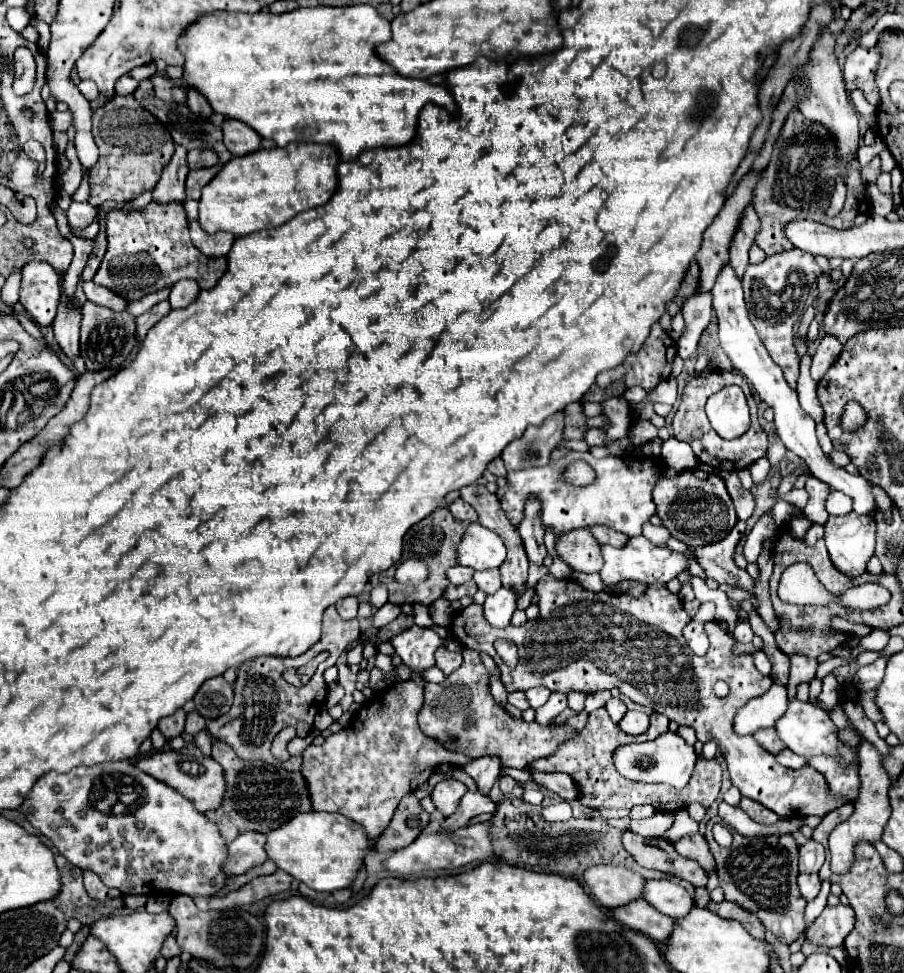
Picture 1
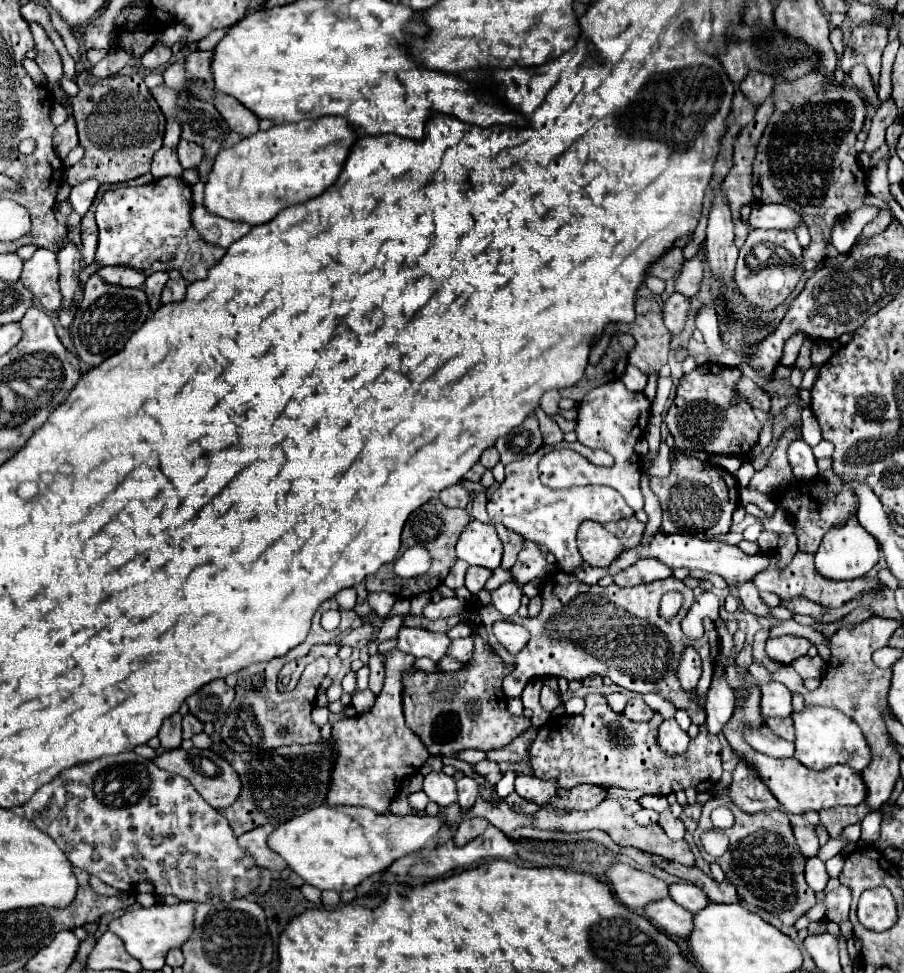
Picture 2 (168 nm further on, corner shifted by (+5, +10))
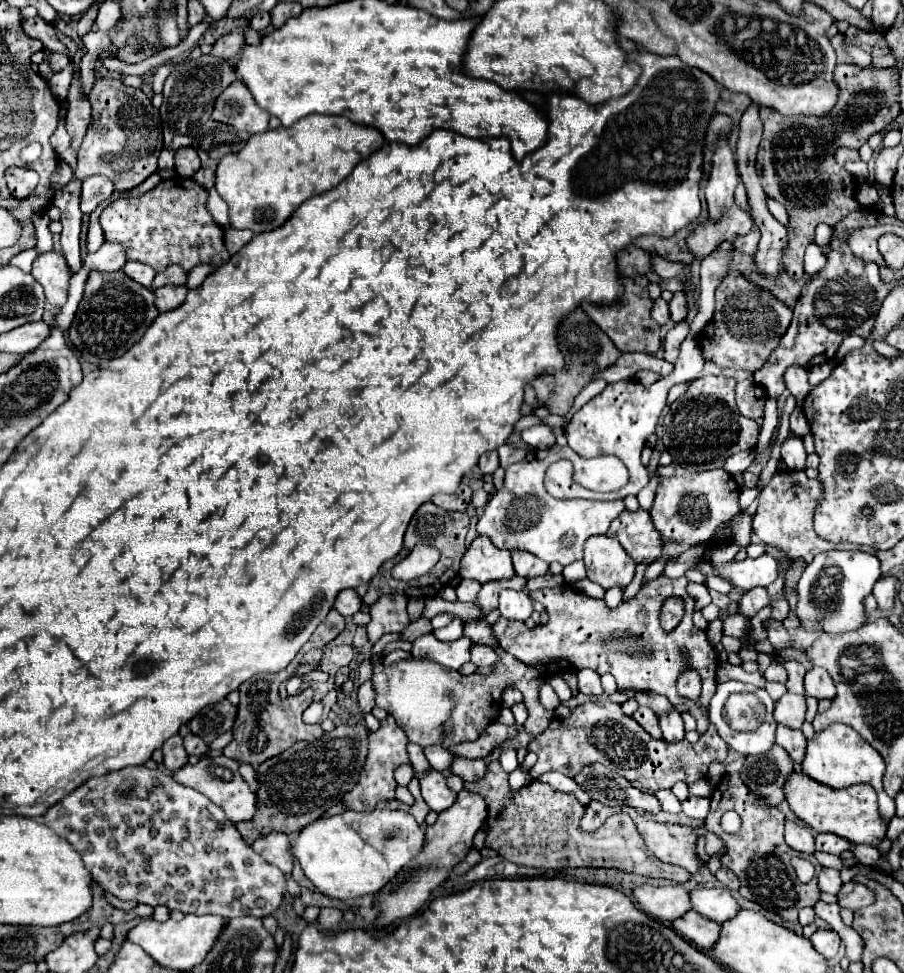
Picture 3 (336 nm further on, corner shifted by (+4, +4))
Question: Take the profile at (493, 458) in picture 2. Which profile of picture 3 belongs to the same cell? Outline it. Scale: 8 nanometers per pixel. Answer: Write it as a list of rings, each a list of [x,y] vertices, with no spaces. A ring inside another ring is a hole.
[[[490,452],[490,454],[484,454],[480,458],[480,464],[478,468],[482,470],[482,474],[494,474],[494,470],[500,466],[500,460],[498,460],[498,454],[496,452]]]

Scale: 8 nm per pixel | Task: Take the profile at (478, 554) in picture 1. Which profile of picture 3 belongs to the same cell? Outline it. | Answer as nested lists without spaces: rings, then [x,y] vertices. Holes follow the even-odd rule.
[[[478,534],[460,562],[460,576],[478,580],[480,584],[490,580],[512,578],[514,568],[512,568],[510,552],[494,546],[488,536]]]

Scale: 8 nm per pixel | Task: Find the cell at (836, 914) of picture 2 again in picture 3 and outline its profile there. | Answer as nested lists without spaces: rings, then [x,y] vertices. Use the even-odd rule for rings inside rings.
[[[856,882],[844,884],[838,892],[838,906],[840,908],[858,910],[862,906],[868,906],[870,902],[874,902],[874,894],[870,894],[870,890],[866,890],[866,886],[856,884]]]

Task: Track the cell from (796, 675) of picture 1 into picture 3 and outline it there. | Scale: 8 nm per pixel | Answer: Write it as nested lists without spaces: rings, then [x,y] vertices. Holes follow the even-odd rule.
[[[814,666],[812,670],[806,672],[804,688],[806,688],[806,694],[814,696],[814,698],[834,698],[834,694],[836,694],[830,674],[826,674],[826,670],[822,670],[818,666]]]

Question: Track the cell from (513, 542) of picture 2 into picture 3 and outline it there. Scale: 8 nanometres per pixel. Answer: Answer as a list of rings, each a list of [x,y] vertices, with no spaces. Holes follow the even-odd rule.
[[[512,550],[512,562],[514,562],[516,574],[524,578],[542,576],[548,572],[548,564],[526,550]]]

